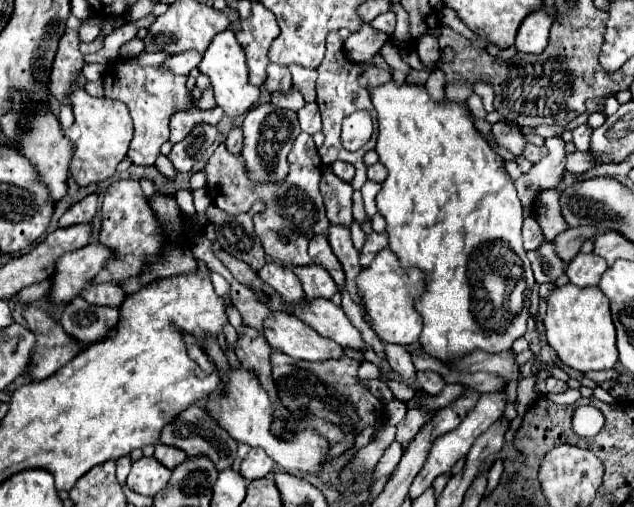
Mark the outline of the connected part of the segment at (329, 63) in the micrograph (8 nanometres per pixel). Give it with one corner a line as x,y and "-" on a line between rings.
337,32
329,34
327,38
327,52
325,52
325,58
321,62
321,66
317,68
317,106
321,110
321,118
323,118
323,136
325,136
325,142
323,146
319,148
319,156
323,160
323,164
333,164
335,160
347,160
355,166
355,180
351,182
351,186
355,190
361,190
361,186
367,182
367,168
363,164
363,154
369,150
369,148
361,148
357,152
351,152
347,154
347,150
341,146
341,120
357,110
367,110
373,114
375,118
375,110
373,110
373,104
369,100
369,92
365,88
361,88
357,84
357,76
359,72
365,70
365,64
355,64
351,60
347,60
345,56
345,50
343,50
343,40
339,38

